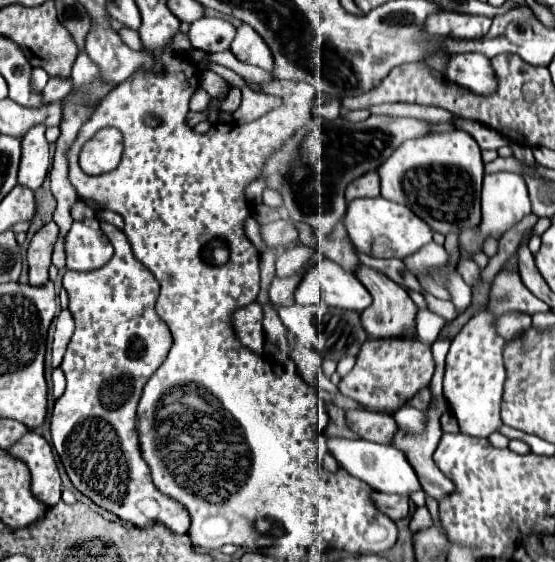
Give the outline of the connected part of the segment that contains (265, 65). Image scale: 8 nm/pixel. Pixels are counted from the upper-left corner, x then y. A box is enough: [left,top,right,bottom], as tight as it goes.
[231,24,273,70]

